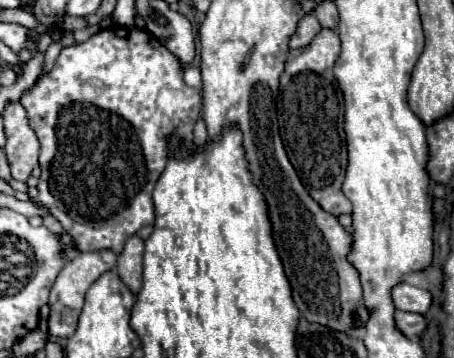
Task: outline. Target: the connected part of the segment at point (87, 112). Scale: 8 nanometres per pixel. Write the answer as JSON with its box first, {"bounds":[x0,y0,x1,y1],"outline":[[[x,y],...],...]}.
{"bounds":[20,27,200,255],"outline":[[[112,27],[112,29],[104,29],[100,33],[96,33],[94,37],[90,37],[86,43],[82,45],[74,45],[74,47],[64,47],[56,59],[54,69],[48,75],[40,75],[40,79],[22,95],[20,103],[26,109],[28,115],[28,125],[32,127],[32,131],[38,137],[40,143],[40,181],[38,181],[38,195],[34,199],[30,199],[34,205],[46,209],[50,215],[54,215],[64,233],[68,233],[78,251],[100,251],[100,249],[110,249],[116,255],[124,249],[124,243],[128,237],[132,237],[140,227],[144,225],[152,225],[154,223],[154,203],[152,203],[152,191],[154,191],[154,183],[160,177],[160,173],[166,167],[168,161],[168,143],[164,141],[164,137],[168,133],[178,133],[180,139],[184,139],[186,143],[186,151],[182,155],[186,155],[190,151],[192,145],[192,127],[194,121],[198,119],[200,113],[200,89],[196,87],[188,87],[182,81],[182,73],[184,67],[182,63],[176,59],[176,55],[172,55],[156,37],[152,37],[148,31],[144,29],[126,29],[126,27]]]}

